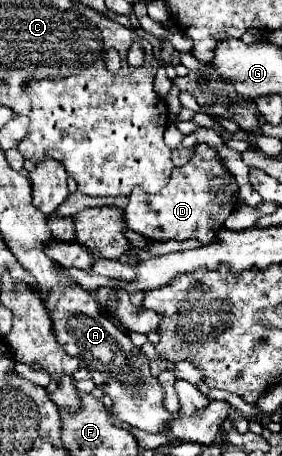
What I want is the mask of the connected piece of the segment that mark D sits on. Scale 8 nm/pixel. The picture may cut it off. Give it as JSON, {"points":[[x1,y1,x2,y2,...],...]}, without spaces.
{"points":[[200,144,184,168,174,168,168,184,158,194,146,194,136,188,130,194,130,202,126,206,128,228,156,242,166,240,200,240,202,244,212,242,212,230,224,228,224,220,230,216,232,206,216,206,212,194,208,192,210,176,228,178,228,170,220,164,218,154,208,144]]}

